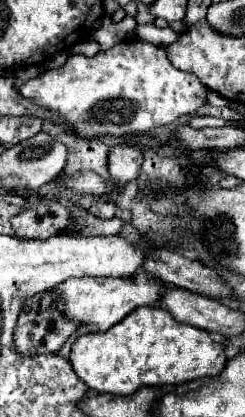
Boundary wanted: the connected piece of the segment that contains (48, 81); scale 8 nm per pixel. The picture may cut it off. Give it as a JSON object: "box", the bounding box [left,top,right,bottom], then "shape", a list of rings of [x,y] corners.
{"box":[19,38,209,140],"shape":[[[127,38],[113,48],[95,54],[93,58],[87,56],[69,56],[67,62],[59,70],[47,70],[39,78],[29,80],[25,86],[19,88],[21,96],[33,100],[35,104],[45,106],[51,112],[61,114],[69,124],[71,130],[85,136],[87,140],[97,136],[125,136],[125,134],[143,134],[157,126],[165,126],[175,122],[179,116],[193,116],[201,106],[207,104],[209,90],[197,80],[193,74],[185,74],[171,66],[165,56],[165,46],[155,46],[145,40]]]}

